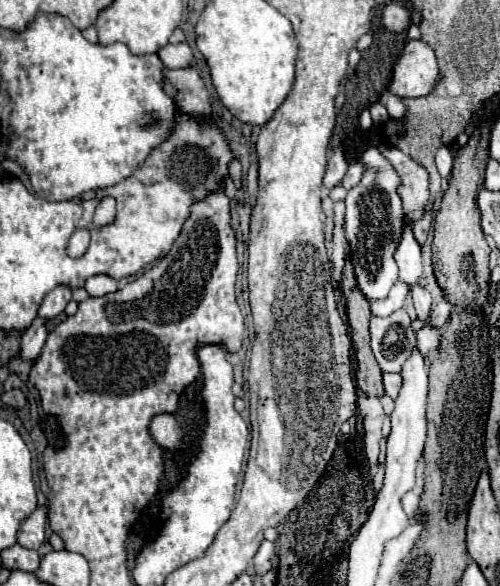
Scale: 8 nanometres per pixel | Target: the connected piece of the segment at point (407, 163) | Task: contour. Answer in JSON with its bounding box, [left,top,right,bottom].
[381,147,429,221]

